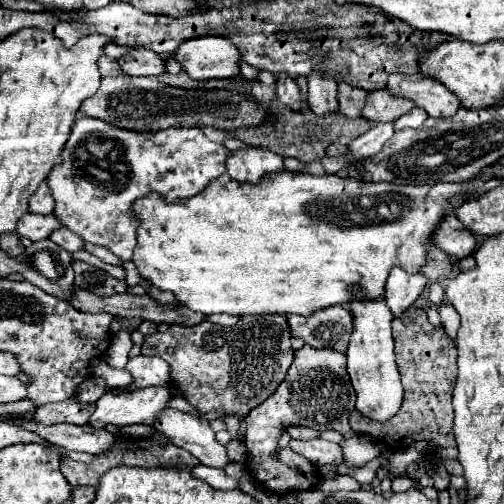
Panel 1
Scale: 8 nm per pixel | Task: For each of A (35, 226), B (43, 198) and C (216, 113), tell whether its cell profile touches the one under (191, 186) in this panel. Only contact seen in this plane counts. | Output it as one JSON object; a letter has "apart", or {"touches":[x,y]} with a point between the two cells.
{"A":{"touches":[58,218]},"B":{"touches":[51,195]},"C":{"touches":[135,129]}}

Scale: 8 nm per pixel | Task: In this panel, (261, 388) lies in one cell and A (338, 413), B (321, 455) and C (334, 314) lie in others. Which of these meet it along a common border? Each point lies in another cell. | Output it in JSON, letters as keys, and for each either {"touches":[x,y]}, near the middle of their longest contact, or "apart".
{"A":{"touches":[277,386]},"B":"apart","C":{"touches":[289,325]}}

